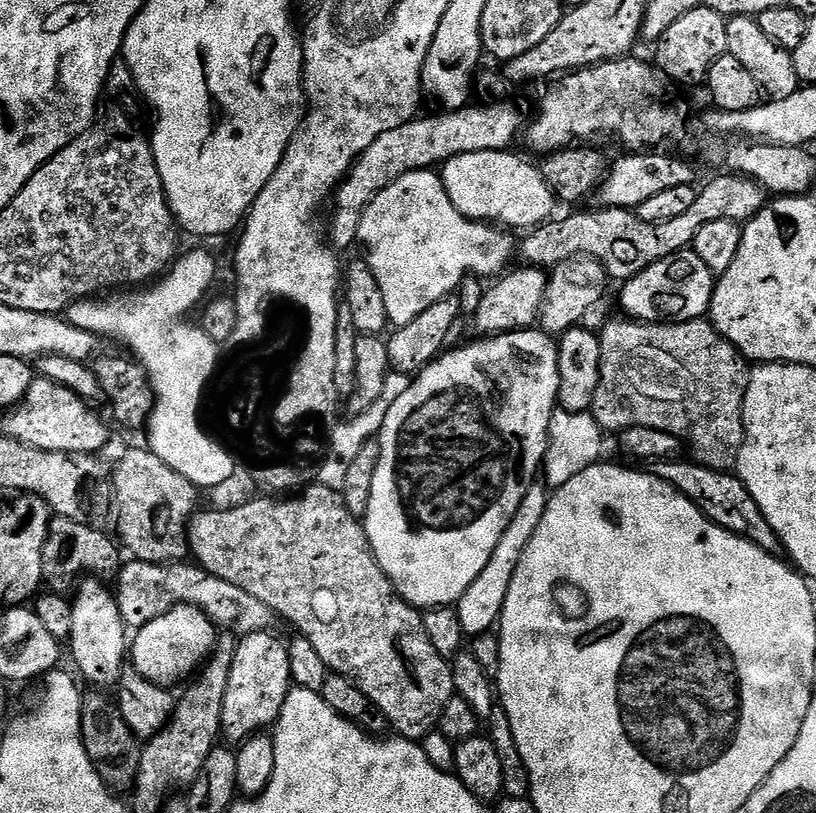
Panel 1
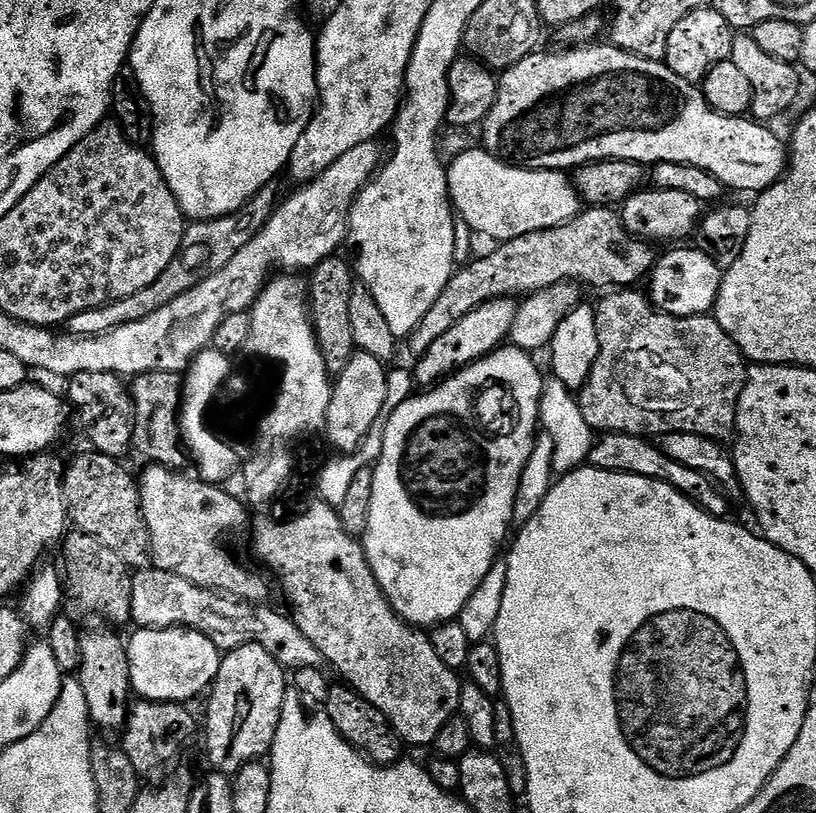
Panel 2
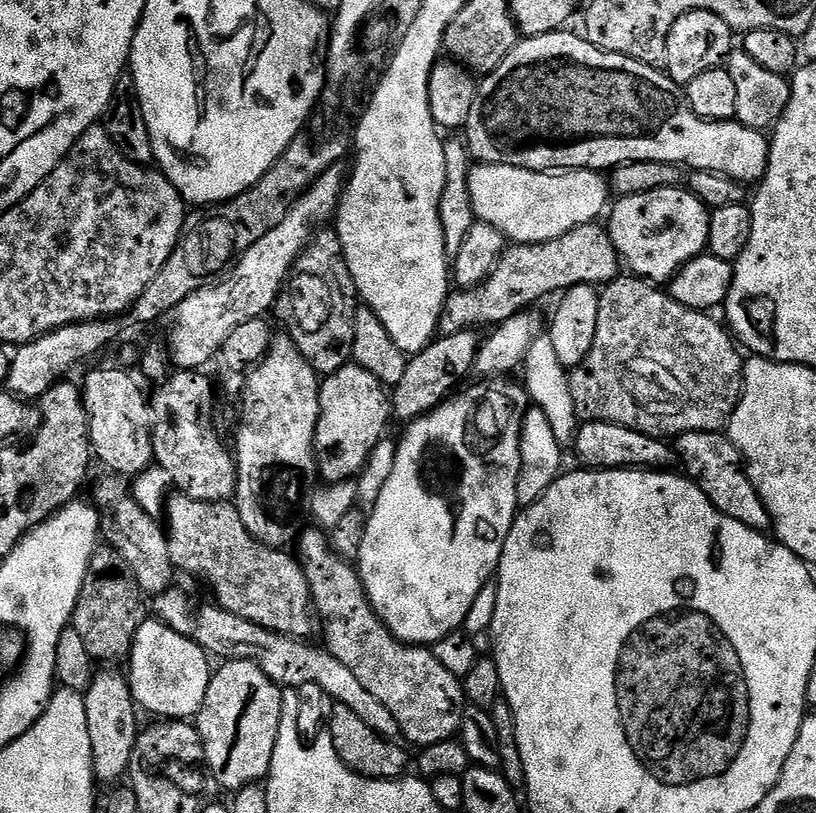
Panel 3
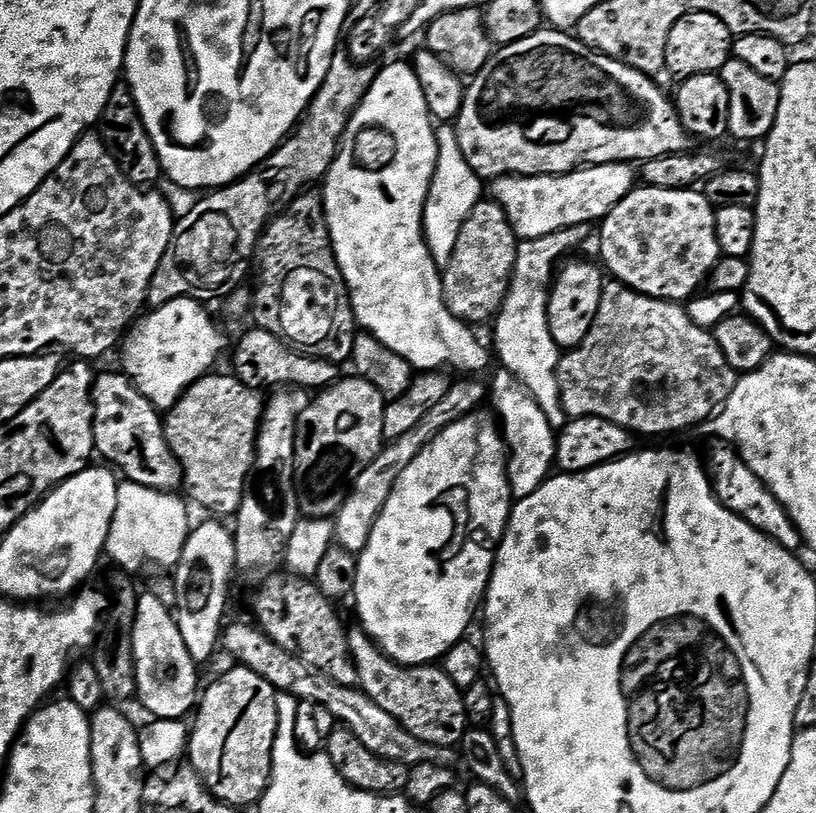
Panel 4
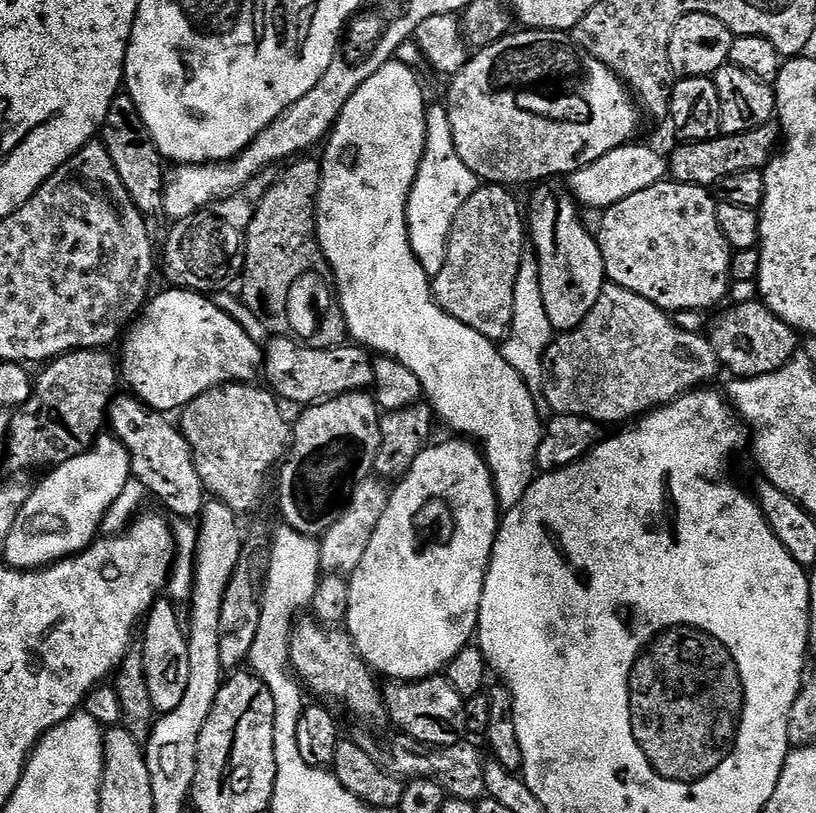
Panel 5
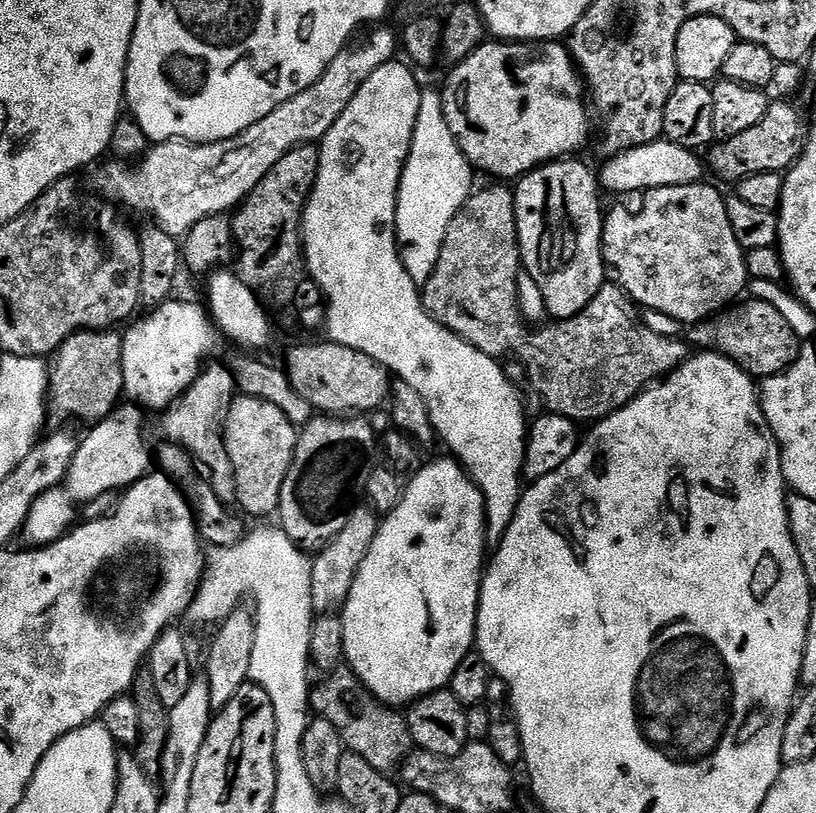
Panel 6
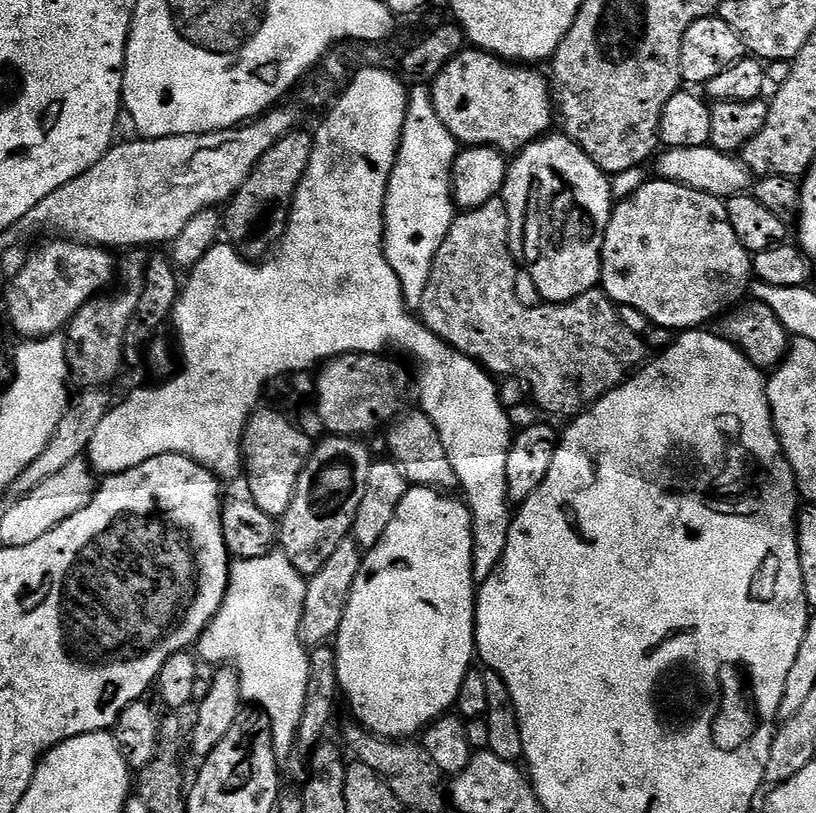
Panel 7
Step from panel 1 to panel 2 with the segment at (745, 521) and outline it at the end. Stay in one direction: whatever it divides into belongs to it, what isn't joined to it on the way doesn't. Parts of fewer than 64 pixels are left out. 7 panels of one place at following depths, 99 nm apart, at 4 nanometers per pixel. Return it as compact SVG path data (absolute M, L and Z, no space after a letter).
M605 432L593 443L588 454L588 464L598 470L610 470L618 474L634 474L642 478L666 482L670 486L674 486L674 490L678 490L683 496L693 500L703 512L721 518L729 515L727 504L729 501L726 499L725 493L710 477L698 470L690 470L690 466L686 466L682 462L674 462L674 458L667 456L663 447L651 439L631 436L625 432Z

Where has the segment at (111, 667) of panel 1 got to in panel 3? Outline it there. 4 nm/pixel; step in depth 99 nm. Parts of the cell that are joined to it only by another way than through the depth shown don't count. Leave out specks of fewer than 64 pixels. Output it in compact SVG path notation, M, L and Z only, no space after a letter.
M116 670L97 671L92 685L83 693L86 706L86 730L90 730L90 750L92 770L97 781L112 784L125 779L130 766L131 751L138 735L136 712L138 705L132 698L132 685L119 676Z

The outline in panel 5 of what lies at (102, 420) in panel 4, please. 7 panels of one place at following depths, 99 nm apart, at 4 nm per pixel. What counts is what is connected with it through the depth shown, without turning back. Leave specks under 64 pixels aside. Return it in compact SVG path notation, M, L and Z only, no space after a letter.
M132 394L126 396L117 395L112 403L108 405L106 413L106 424L111 435L119 440L120 445L128 452L129 459L132 460L132 474L134 480L141 485L143 491L153 496L156 500L161 500L170 511L178 518L199 517L204 508L206 493L204 483L198 478L196 463L192 460L192 447L184 440L184 435L175 423L172 424L167 415L157 414L147 407L141 400L137 400Z

